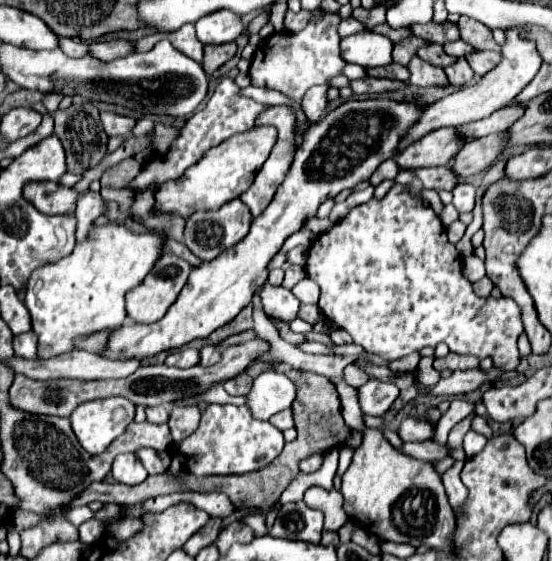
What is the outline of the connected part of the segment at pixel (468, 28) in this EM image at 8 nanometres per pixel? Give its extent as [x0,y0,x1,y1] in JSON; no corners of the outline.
[458,16,500,52]

